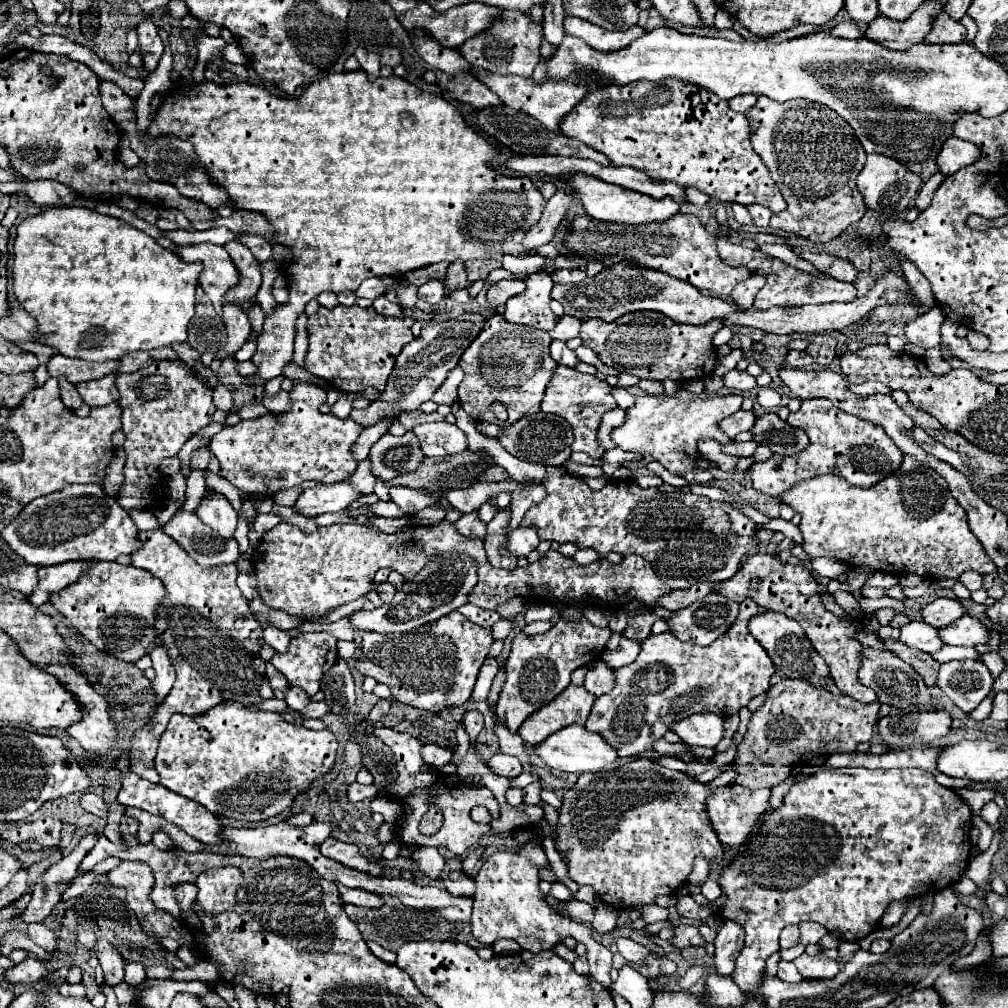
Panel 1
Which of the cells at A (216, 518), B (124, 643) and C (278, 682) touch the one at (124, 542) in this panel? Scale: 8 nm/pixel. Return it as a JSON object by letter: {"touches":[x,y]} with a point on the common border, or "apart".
{"A":"apart","B":{"touches":[102,560]},"C":"apart"}

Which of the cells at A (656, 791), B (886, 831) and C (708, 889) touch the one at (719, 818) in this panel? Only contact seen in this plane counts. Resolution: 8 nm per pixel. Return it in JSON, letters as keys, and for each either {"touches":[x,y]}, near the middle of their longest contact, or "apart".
{"A":{"touches":[710,821]},"B":{"touches":[753,830]},"C":"apart"}

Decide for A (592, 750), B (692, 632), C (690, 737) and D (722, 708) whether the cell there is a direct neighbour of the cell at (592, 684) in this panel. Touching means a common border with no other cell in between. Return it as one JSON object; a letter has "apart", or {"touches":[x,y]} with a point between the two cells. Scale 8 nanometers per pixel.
{"A":"apart","B":"apart","C":"apart","D":{"touches":[612,687]}}

